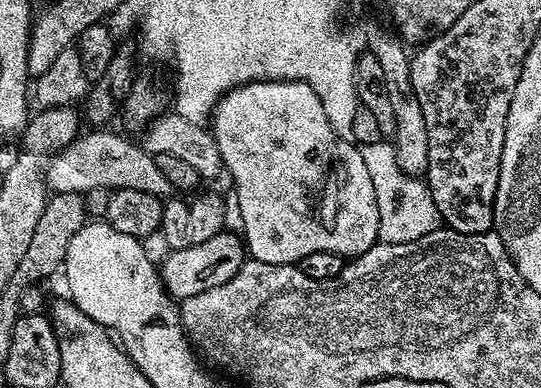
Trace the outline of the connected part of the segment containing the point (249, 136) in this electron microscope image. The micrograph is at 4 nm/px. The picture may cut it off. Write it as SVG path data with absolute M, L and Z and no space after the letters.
M252 81L249 85L239 85L237 89L231 89L216 104L210 118L210 130L218 145L218 151L221 152L227 176L232 176L232 185L236 188L236 205L240 208L240 221L244 224L242 240L251 260L275 265L296 265L306 255L314 255L314 251L330 251L339 253L345 259L351 259L377 244L380 236L378 199L374 195L370 171L366 171L364 153L352 141L339 137L334 127L330 127L330 119L326 119L322 99L318 99L318 95L305 81Z

